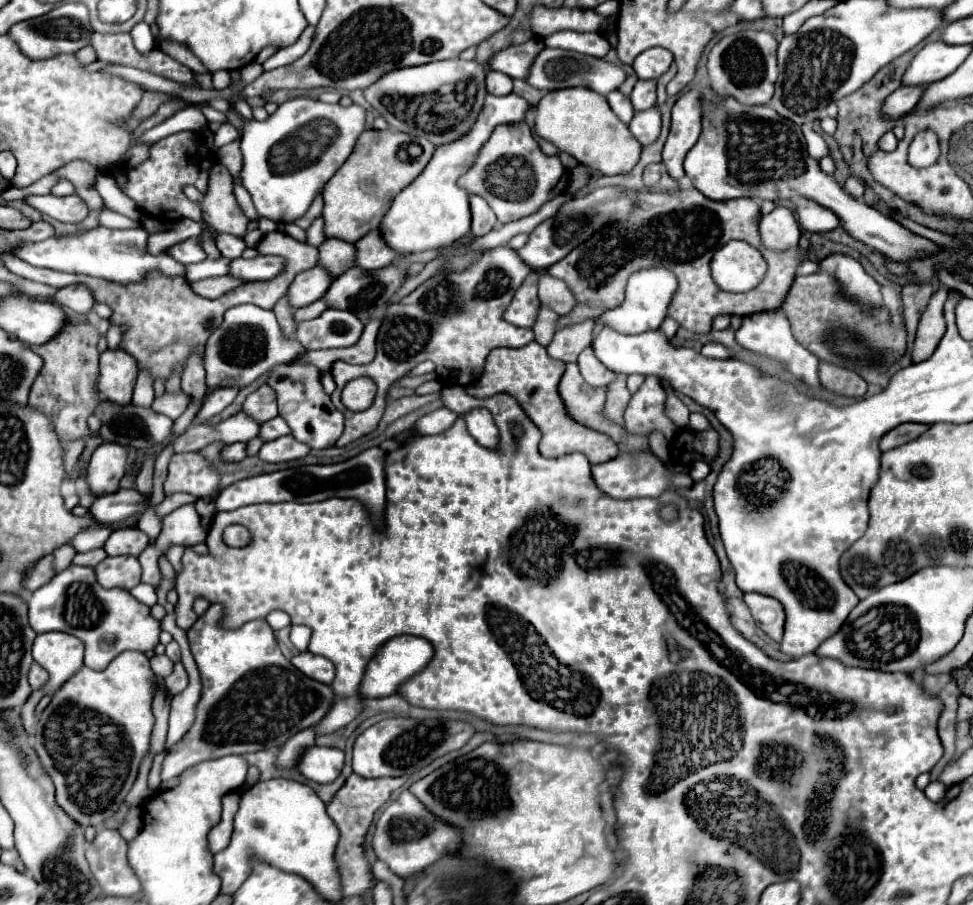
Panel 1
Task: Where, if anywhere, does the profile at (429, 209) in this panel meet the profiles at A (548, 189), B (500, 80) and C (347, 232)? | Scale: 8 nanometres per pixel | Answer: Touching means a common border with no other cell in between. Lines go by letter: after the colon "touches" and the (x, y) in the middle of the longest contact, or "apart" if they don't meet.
A: touches (479, 150)
B: touches (499, 95)
C: touches (406, 186)

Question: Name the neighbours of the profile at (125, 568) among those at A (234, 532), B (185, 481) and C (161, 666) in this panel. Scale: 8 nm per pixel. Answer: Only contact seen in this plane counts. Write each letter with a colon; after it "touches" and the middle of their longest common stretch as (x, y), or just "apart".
A: apart
B: apart
C: apart

